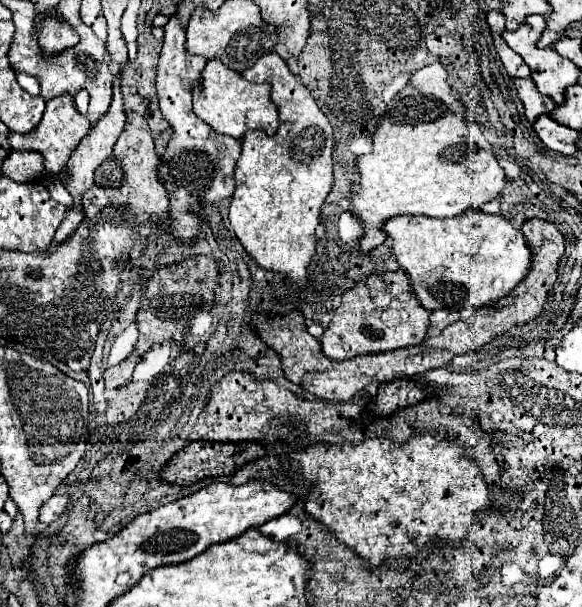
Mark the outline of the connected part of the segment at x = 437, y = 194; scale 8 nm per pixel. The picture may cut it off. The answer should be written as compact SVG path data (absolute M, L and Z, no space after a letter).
M441 62L417 70L413 82L403 88L393 98L393 102L389 102L387 112L383 116L383 126L377 128L377 132L373 134L373 152L359 156L357 160L361 188L355 192L349 210L359 214L365 226L365 234L361 238L361 252L369 252L387 240L383 224L393 216L423 214L435 218L449 218L463 214L469 208L479 210L485 202L491 202L501 196L507 184L505 172L499 166L491 144L483 136L481 124L473 116L467 122L467 114L469 110L465 108L461 98L453 96L447 66Z

